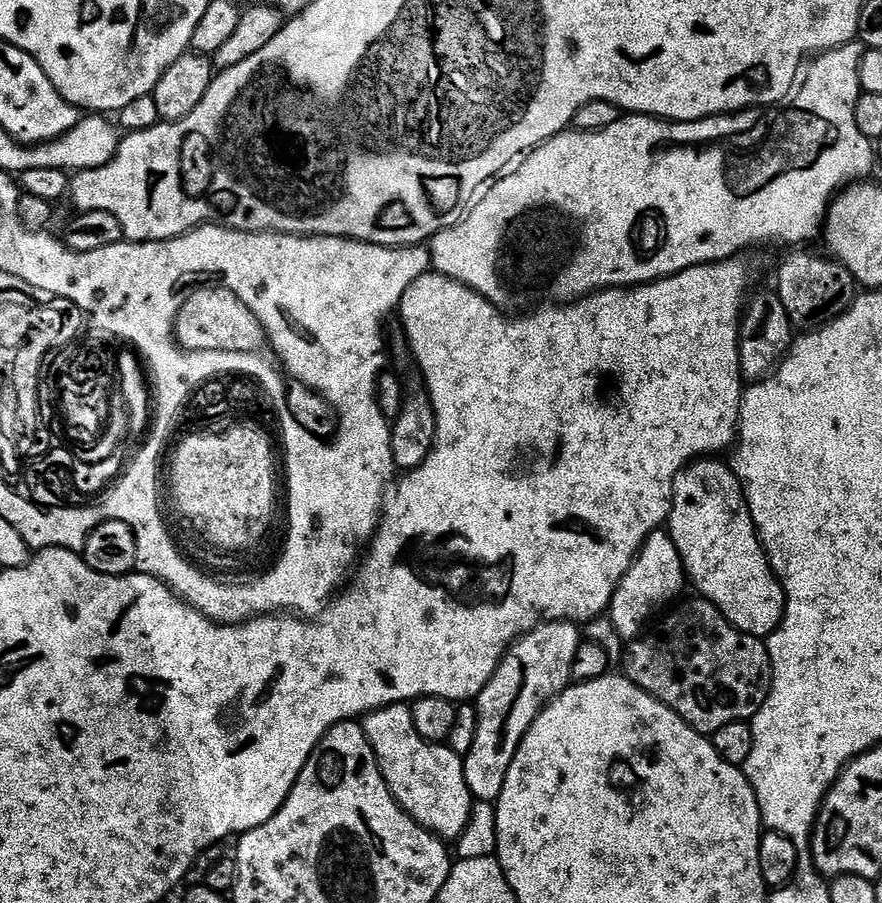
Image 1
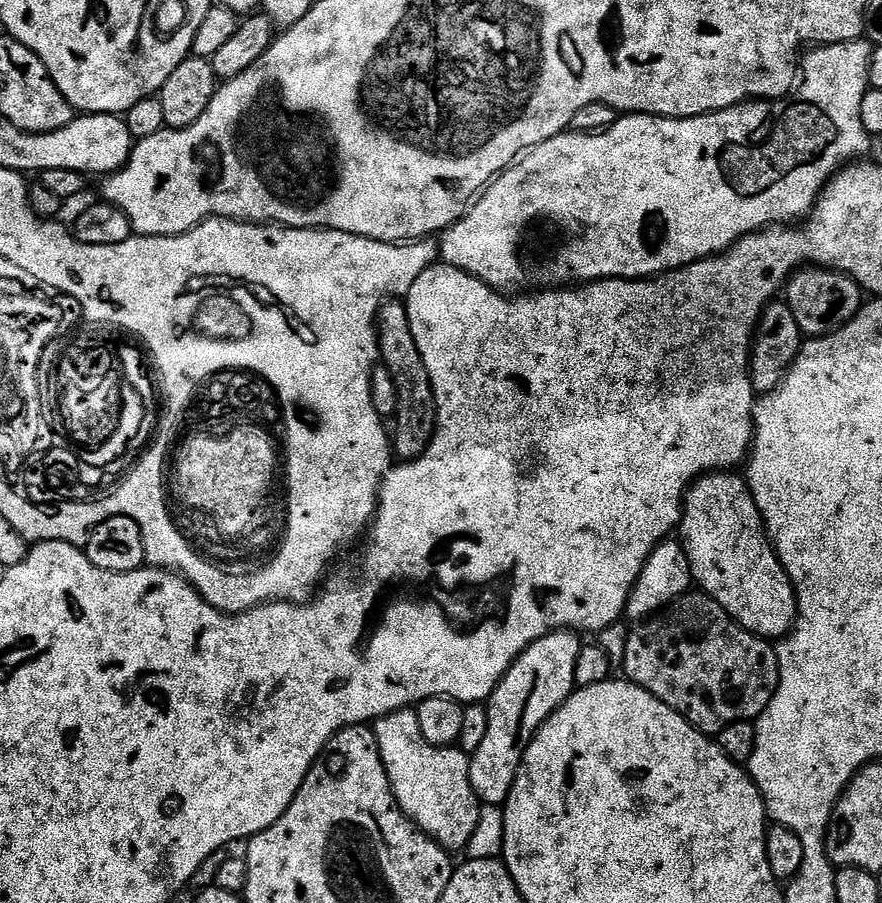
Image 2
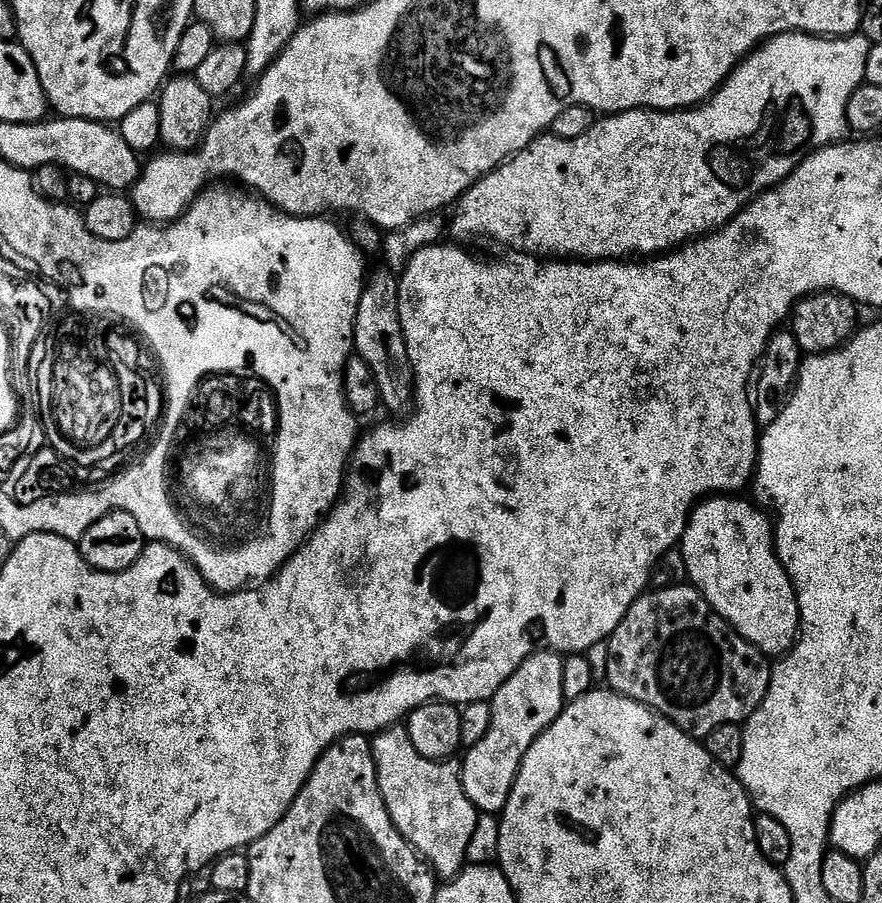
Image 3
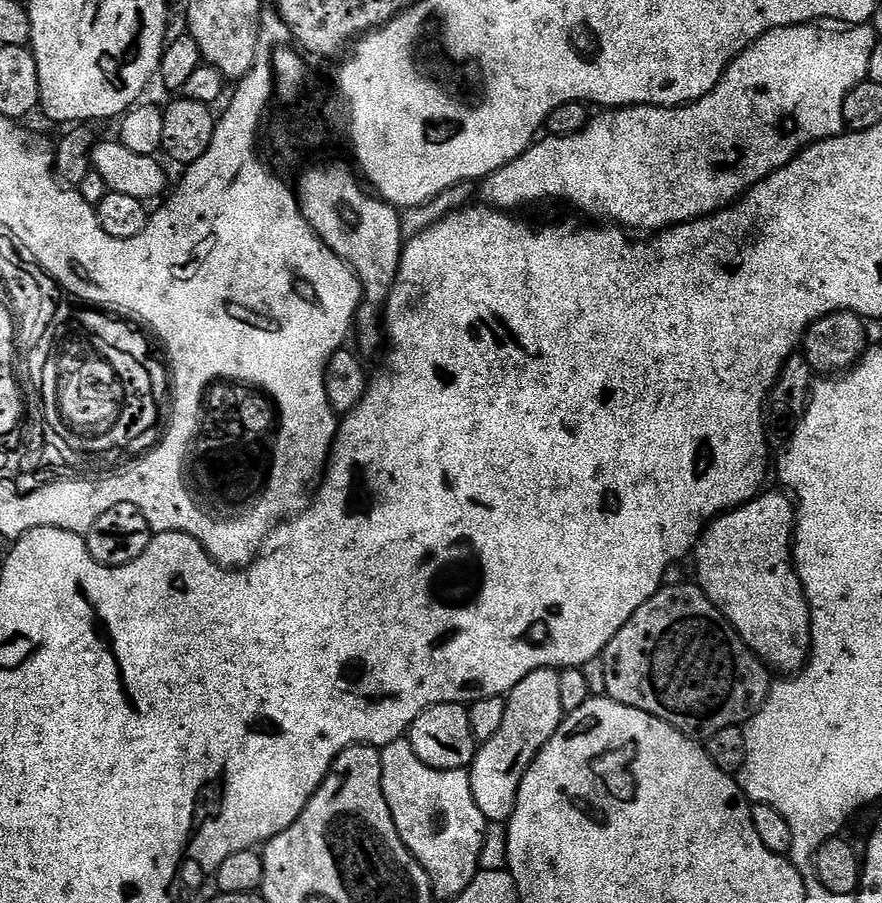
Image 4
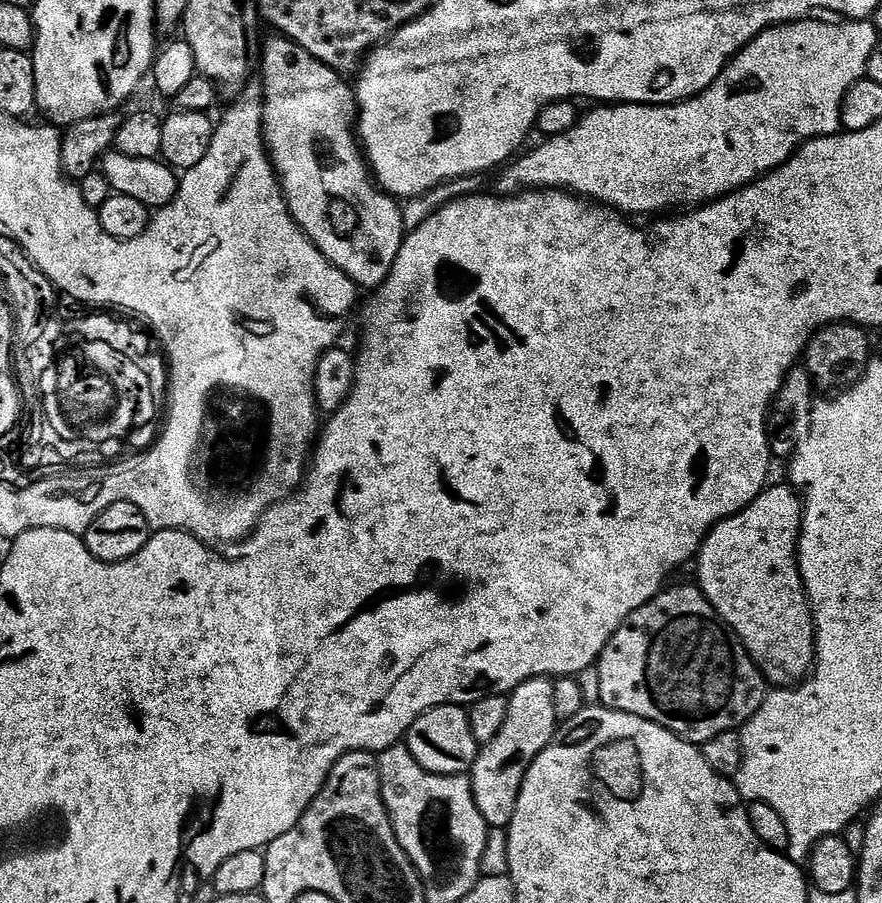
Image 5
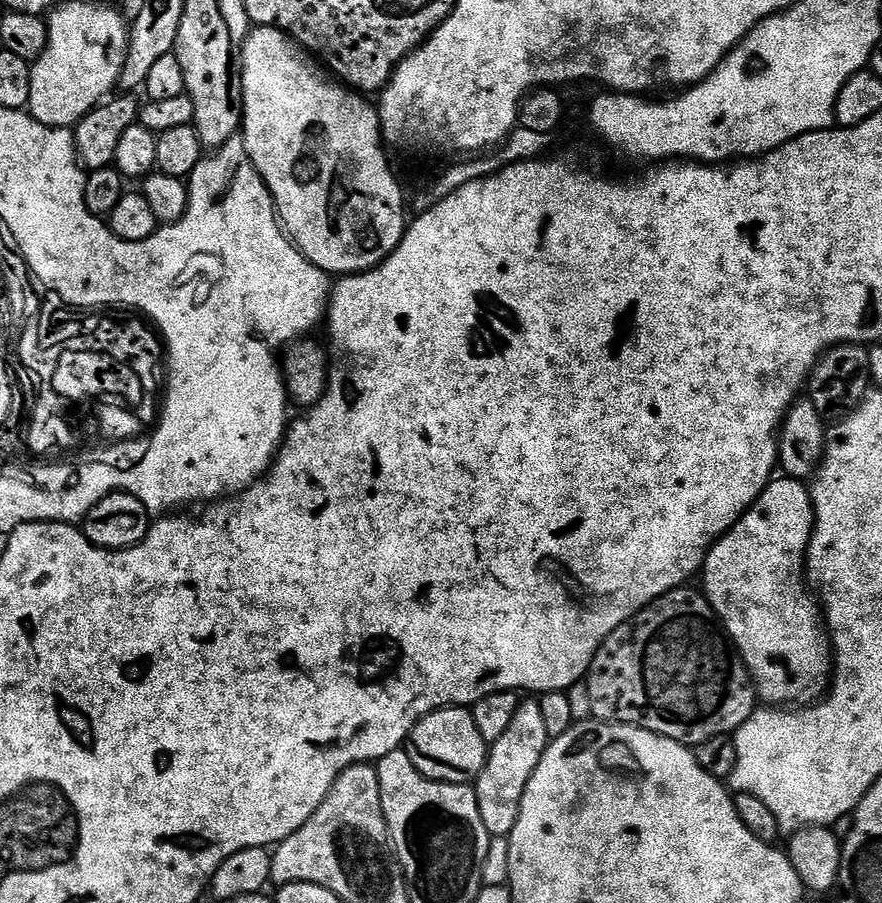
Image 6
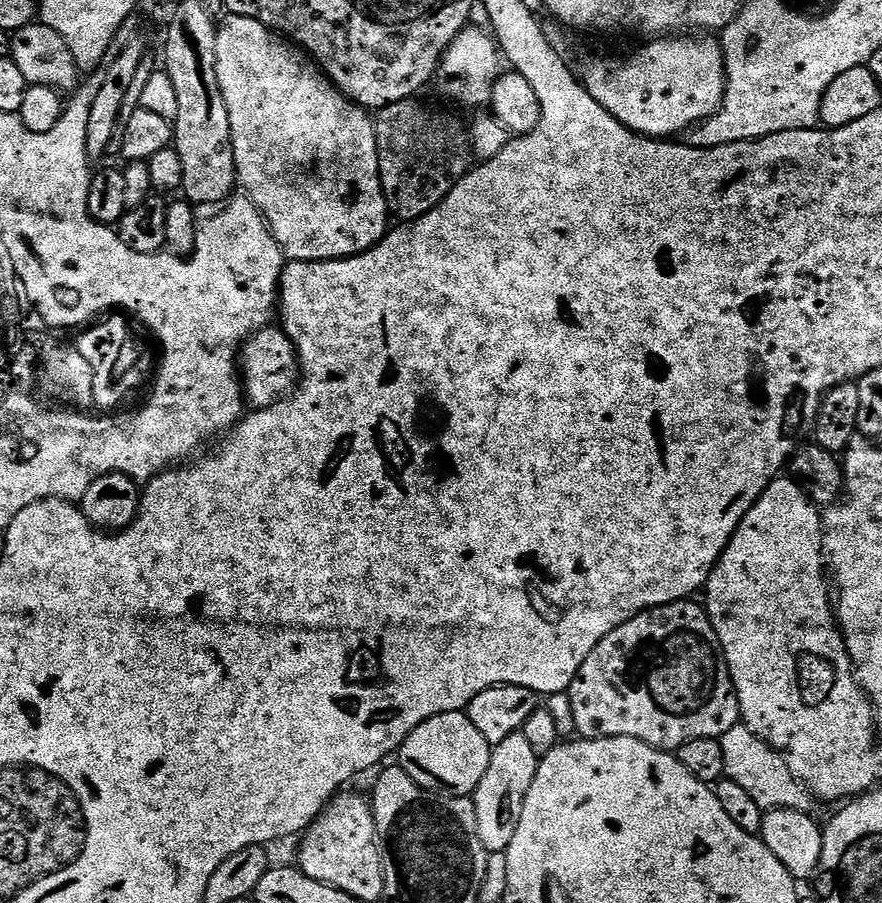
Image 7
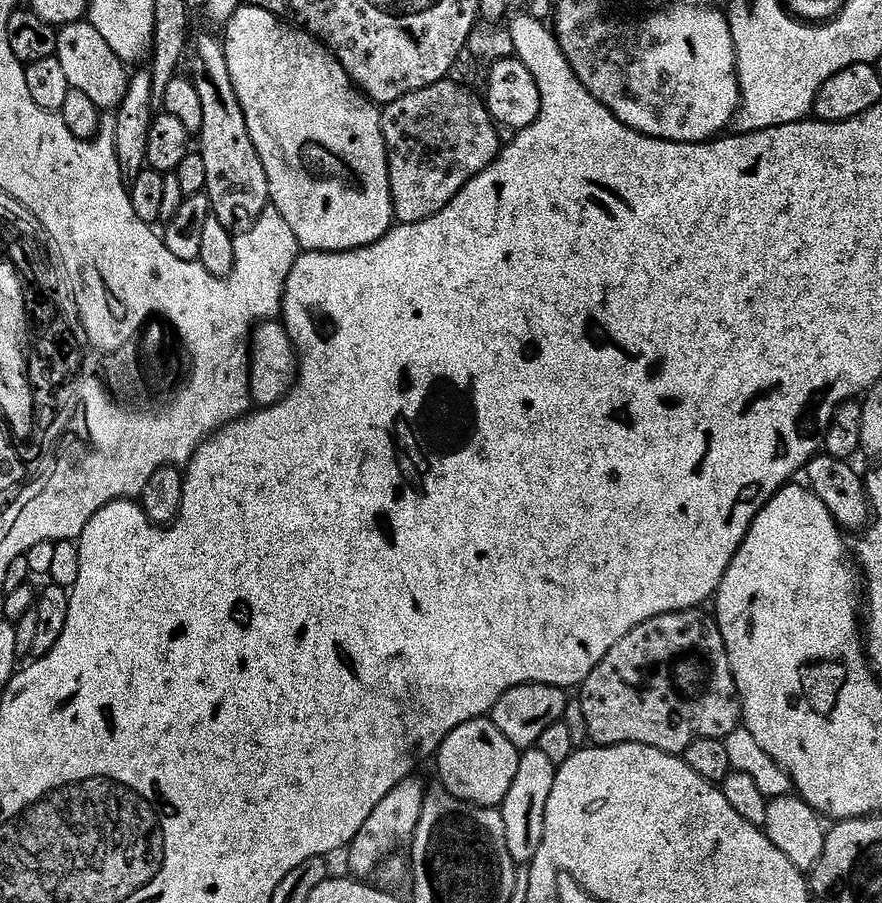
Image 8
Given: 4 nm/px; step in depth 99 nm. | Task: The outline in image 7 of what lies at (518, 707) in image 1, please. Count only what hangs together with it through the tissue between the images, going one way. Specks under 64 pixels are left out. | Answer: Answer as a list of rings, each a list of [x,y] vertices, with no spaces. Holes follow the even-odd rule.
[[[523,730],[510,734],[510,738],[493,747],[490,766],[474,793],[478,838],[482,838],[482,846],[486,846],[489,854],[505,852],[510,846],[518,822],[522,822],[522,806],[526,806],[526,794],[530,794],[530,782],[534,782],[539,765],[540,756]]]

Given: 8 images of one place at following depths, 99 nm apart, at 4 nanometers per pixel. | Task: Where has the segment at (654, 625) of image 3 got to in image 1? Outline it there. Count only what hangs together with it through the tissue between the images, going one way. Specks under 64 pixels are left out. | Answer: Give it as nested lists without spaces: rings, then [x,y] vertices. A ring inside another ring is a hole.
[[[703,598],[695,599],[682,605],[677,612],[669,611],[657,632],[649,631],[627,645],[626,675],[639,688],[672,707],[691,728],[711,734],[730,722],[748,722],[756,715],[772,688],[772,660],[763,639],[738,631],[715,604]]]

